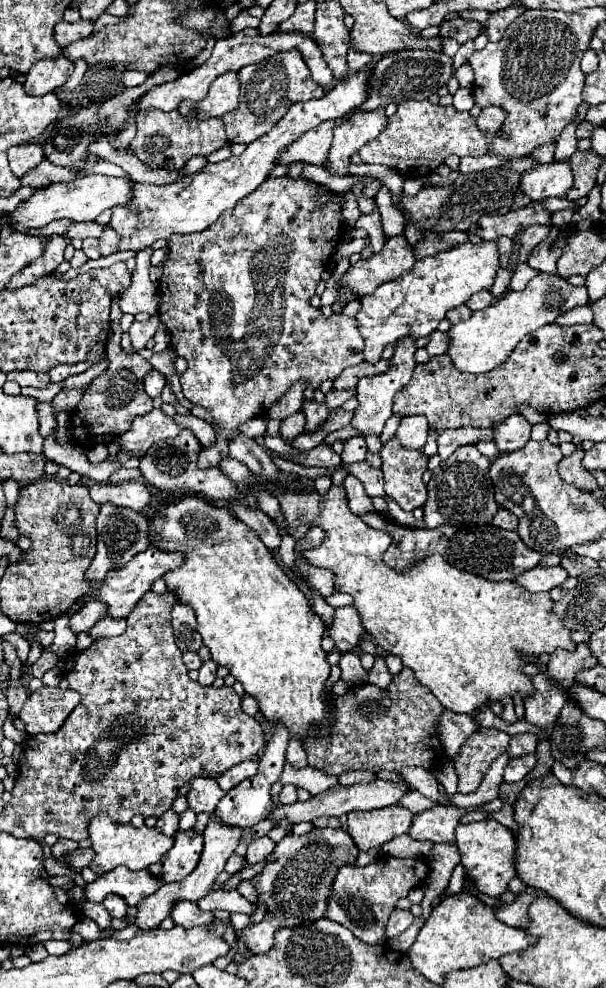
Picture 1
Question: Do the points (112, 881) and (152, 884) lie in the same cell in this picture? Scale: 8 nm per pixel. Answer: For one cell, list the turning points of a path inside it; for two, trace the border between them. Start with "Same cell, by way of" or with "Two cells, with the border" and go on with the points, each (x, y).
Same cell, by way of (113, 885)

